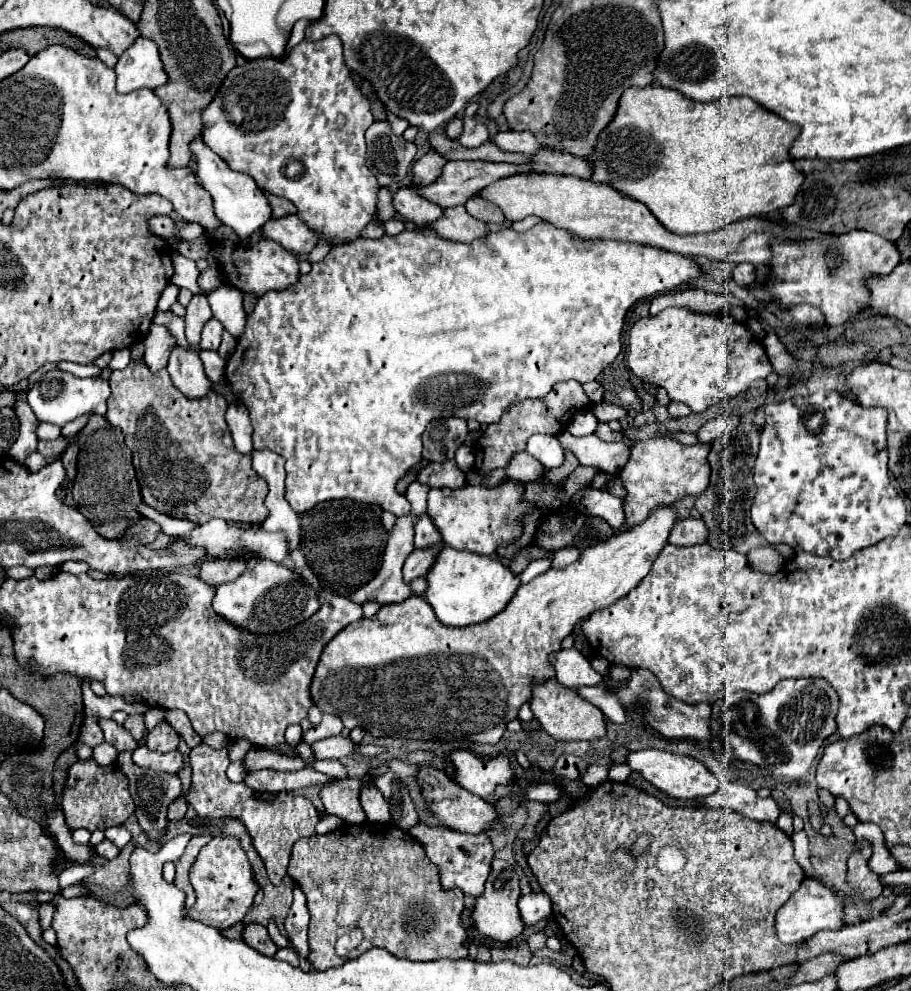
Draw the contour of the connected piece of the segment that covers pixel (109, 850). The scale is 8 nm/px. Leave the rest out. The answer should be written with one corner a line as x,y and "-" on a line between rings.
107,838
103,842
99,842
95,846
95,850
97,850
97,854
101,854
101,858
107,858
107,860
113,860
119,854
119,848
113,842
109,842

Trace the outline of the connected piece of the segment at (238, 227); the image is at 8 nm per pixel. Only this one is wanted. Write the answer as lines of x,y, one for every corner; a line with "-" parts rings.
197,138
191,144
191,150
197,156
197,176
203,182
201,186
213,198
217,218
225,226
231,226
239,234
239,238
241,238
239,244
241,246
247,246
247,238
271,218
271,206
267,204
267,196
263,194
263,190
257,188
257,184
255,184
255,180
251,180
251,176
231,170
211,148
207,148
203,144
203,140

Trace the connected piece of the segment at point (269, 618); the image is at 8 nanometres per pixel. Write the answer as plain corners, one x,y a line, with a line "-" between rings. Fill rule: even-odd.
257,562
249,566
243,576
239,576
233,582
217,586
217,594
213,598
213,610
227,618
229,622
249,628
251,632
283,632
293,628
295,624
307,620
317,608
321,606
321,600
317,592
311,592
311,582
303,576
289,570
283,564
275,562

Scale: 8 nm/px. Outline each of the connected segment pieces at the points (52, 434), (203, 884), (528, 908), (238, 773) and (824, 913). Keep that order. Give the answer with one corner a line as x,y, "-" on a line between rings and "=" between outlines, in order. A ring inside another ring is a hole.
41,422
37,428
37,436
39,436
39,440
55,440
61,436
61,428
55,428
55,424
=
215,836
201,848
195,864
189,870
189,880
195,890
196,900
191,908
187,908
187,916
219,930
227,930
229,926
241,922
259,890
245,852
235,838
227,836
=
543,890
529,892
519,898
519,910
521,910
521,918
525,920
525,924
531,926
531,924
551,916
553,902
551,902
549,894
=
237,760
237,762
231,762
231,764
229,764
229,768
227,768
227,778
229,778
231,782
243,782
247,776
249,776
249,772
247,772
243,760
=
805,878
801,888
795,894
791,894
791,898
777,912
777,918
775,918
777,936
785,944
799,944
799,942
811,938
813,934
817,934
819,930
841,928
845,924
843,908
845,908
845,900
835,890
827,888
823,882
819,882
815,878

